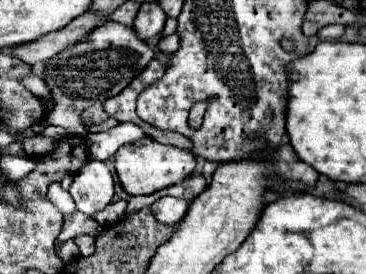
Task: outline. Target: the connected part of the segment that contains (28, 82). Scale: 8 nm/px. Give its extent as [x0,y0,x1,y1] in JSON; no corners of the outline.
[23,76,55,106]

